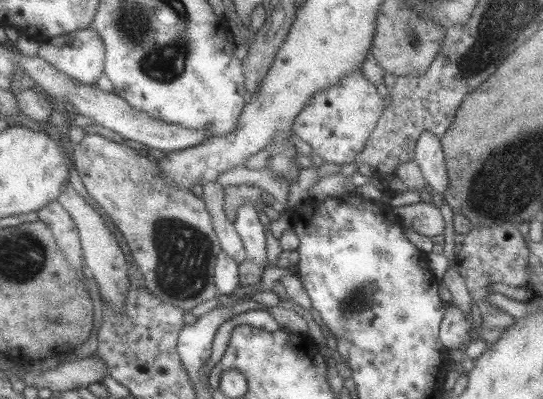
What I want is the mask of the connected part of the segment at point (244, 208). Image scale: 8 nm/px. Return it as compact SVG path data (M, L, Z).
M244 201L240 207L237 209L236 219L233 221L233 226L240 236L243 249L246 253L246 261L254 262L260 266L260 270L264 270L267 267L266 262L266 243L264 239L268 237L266 229L258 220L258 215L256 214L256 208L252 202Z

